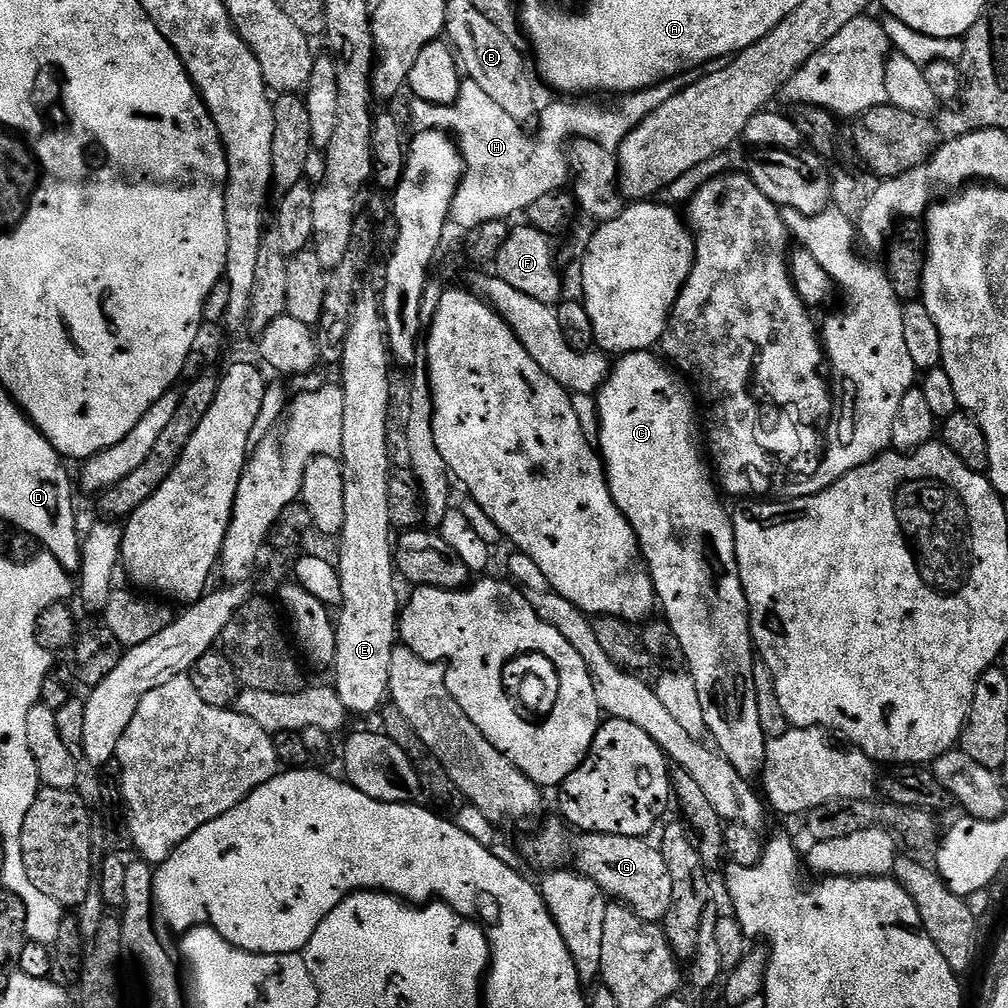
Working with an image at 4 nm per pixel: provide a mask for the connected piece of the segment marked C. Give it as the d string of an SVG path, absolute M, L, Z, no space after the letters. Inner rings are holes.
M655 351L626 352L617 360L620 361L618 361L617 364L615 361L615 363L611 365L608 378L604 381L604 385L600 388L598 393L598 407L600 410L600 439L598 441L598 451L603 459L604 467L608 474L608 488L612 492L612 497L618 506L618 510L622 510L622 514L630 522L630 526L638 538L640 552L644 555L645 564L648 565L648 573L652 575L652 585L656 591L656 599L659 607L661 609L664 607L664 613L662 613L663 619L673 628L678 636L678 640L682 644L686 668L692 677L694 686L697 687L698 699L702 702L702 714L706 714L708 732L710 736L716 739L716 741L714 741L715 747L726 758L726 762L730 762L730 766L734 766L734 770L738 770L738 774L752 778L755 777L755 772L757 775L757 773L763 769L764 745L766 743L766 737L758 722L758 698L754 694L754 670L752 669L754 663L754 645L752 642L752 628L748 625L748 603L746 602L746 594L742 590L740 567L736 561L732 518L729 509L724 509L724 504L720 501L722 492L718 487L717 481L714 479L713 469L710 467L709 461L702 451L701 441L700 444L696 441L696 428L698 432L698 404L694 399L693 389L689 387Z

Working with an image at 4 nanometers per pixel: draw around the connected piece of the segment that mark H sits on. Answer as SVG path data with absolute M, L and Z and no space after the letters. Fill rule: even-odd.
M688 74L671 76L652 88L621 95L620 108L602 108L598 104L552 104L543 109L540 140L523 132L521 121L510 118L490 94L485 94L478 82L461 79L460 96L454 104L413 103L412 116L420 130L447 130L458 141L464 158L464 177L452 199L451 219L467 230L482 222L508 220L515 212L527 213L528 207L542 194L559 192L570 180L570 165L566 145L570 138L593 140L615 153L620 143L630 135L658 106L670 102L674 94L686 90L693 77Z

